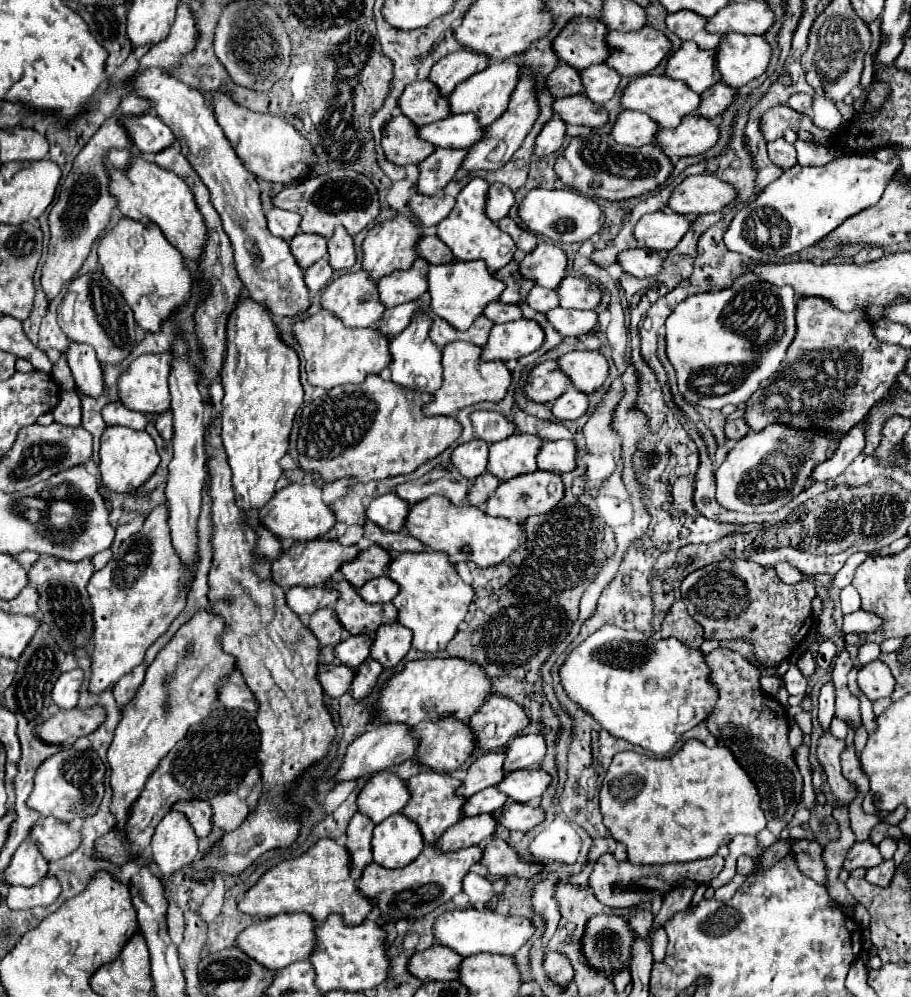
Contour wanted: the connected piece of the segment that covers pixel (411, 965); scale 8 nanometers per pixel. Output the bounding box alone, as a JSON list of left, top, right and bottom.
[408,945,462,981]

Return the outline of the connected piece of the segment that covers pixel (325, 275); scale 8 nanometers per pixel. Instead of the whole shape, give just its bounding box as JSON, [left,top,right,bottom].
[304,257,332,293]

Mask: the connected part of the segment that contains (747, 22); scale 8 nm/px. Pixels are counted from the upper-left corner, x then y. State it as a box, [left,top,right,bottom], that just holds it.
[706,1,774,35]

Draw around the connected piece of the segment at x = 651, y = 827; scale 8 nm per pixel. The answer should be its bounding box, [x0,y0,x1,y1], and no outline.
[600,739,766,865]

